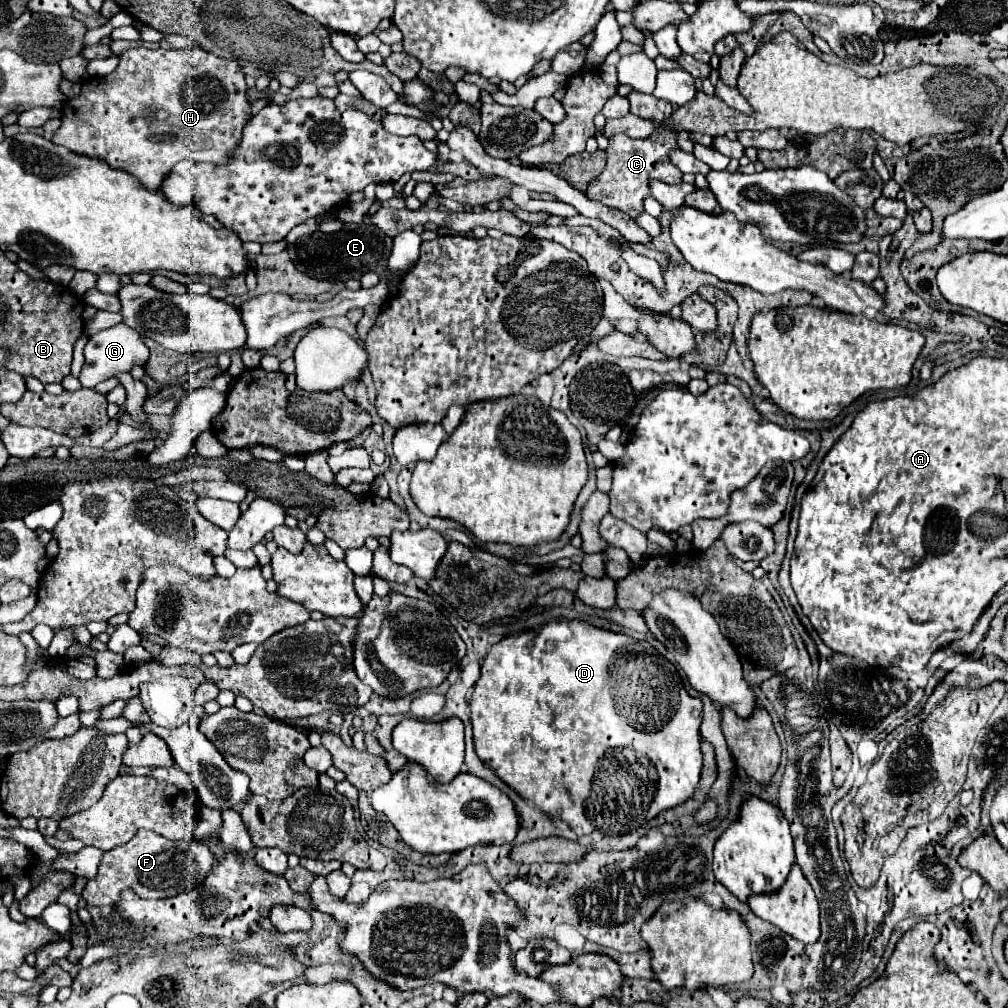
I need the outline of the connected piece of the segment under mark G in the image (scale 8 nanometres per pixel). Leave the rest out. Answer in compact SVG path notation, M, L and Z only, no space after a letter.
M117 324L115 328L107 328L89 338L85 346L85 368L81 370L79 380L83 388L95 388L99 382L113 378L119 372L131 372L133 366L145 366L147 358L149 358L149 348L143 344L141 336L133 328Z

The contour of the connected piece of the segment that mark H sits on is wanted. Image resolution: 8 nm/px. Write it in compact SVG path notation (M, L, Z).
M131 48L119 56L119 66L111 74L83 82L81 96L65 102L61 128L55 136L51 136L51 140L77 154L101 158L113 168L139 178L145 188L159 190L163 178L181 160L229 160L229 150L239 144L243 126L251 118L251 106L245 98L245 90L247 86L239 64L219 58L203 48Z

